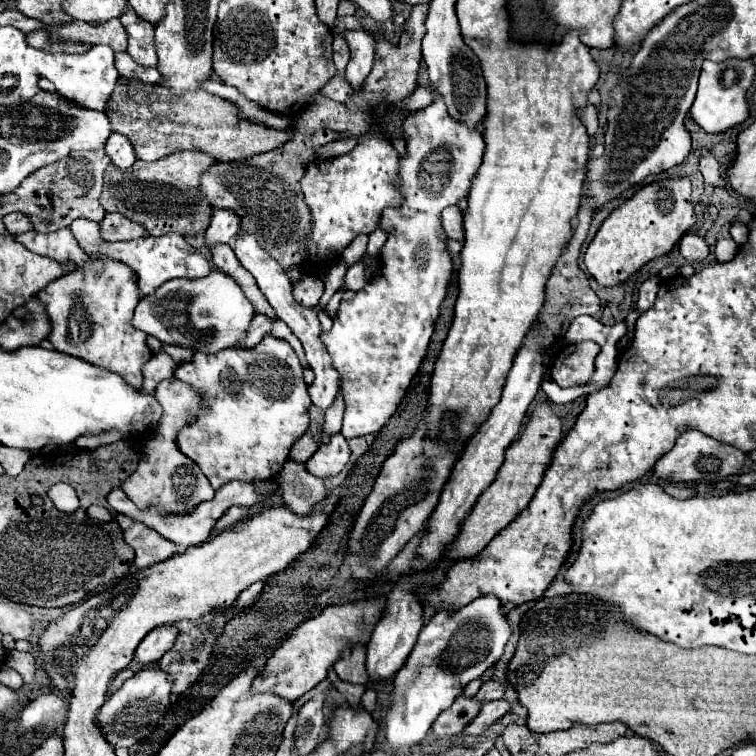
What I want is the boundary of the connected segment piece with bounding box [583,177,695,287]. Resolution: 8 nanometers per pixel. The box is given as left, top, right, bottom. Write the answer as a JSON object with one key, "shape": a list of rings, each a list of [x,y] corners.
{"shape":[[[689,177],[655,181],[651,185],[641,187],[633,197],[629,197],[625,203],[621,203],[617,209],[611,211],[611,215],[603,221],[603,225],[599,227],[595,239],[591,241],[591,245],[585,251],[585,257],[583,257],[585,259],[585,267],[587,267],[587,271],[593,275],[593,279],[599,285],[613,287],[619,281],[629,279],[647,261],[669,253],[675,247],[675,243],[683,235],[687,235],[691,231],[693,225],[695,225],[695,211],[693,211],[693,203],[691,203],[691,181],[689,181]]]}

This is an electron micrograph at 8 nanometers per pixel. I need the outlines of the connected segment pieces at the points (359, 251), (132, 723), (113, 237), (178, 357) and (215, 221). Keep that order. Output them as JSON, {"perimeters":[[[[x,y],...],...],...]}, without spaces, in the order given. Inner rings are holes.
{"perimeters":[[[[367,235],[355,237],[355,239],[351,241],[351,245],[349,245],[349,249],[345,249],[345,253],[343,253],[343,261],[345,261],[347,265],[357,263],[357,261],[359,261],[359,259],[365,255],[367,241],[369,241],[369,237],[367,237]]],[[[155,665],[141,669],[135,677],[125,681],[121,689],[111,693],[105,705],[97,713],[97,727],[101,729],[103,737],[113,747],[131,747],[141,737],[145,737],[159,721],[159,717],[167,711],[171,697],[171,681]]],[[[109,213],[101,221],[101,235],[105,241],[131,241],[145,237],[145,233],[147,229],[137,223],[121,223],[121,217],[117,217],[117,213]]],[[[163,343],[163,351],[169,354],[177,364],[190,362],[194,354],[193,351],[188,348],[165,343]]],[[[213,209],[213,217],[205,231],[205,239],[217,243],[229,243],[229,237],[233,237],[233,233],[237,233],[239,227],[241,219],[237,213],[229,209]]]]}

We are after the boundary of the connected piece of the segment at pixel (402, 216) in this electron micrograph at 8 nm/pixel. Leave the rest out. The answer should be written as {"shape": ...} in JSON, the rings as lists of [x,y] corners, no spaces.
{"shape":[[[437,97],[425,109],[419,109],[405,117],[405,137],[407,155],[401,159],[399,167],[405,203],[397,209],[385,209],[385,217],[381,217],[381,227],[389,233],[389,239],[381,249],[381,275],[375,281],[367,283],[355,295],[355,299],[341,301],[333,329],[321,331],[321,343],[329,351],[333,367],[343,375],[343,395],[347,407],[341,435],[345,439],[379,433],[379,429],[395,413],[427,353],[427,345],[439,317],[439,307],[447,295],[447,283],[453,273],[453,263],[447,253],[447,235],[441,229],[439,217],[445,207],[457,205],[461,197],[469,195],[471,181],[481,167],[485,151],[481,131],[477,127],[471,129],[465,121],[453,119],[447,113],[445,101],[441,97]]]}

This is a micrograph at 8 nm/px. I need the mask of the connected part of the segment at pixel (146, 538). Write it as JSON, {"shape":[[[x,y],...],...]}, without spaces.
{"shape":[[[117,515],[117,521],[123,529],[125,541],[129,545],[133,545],[133,549],[135,549],[135,563],[133,565],[137,571],[141,571],[149,565],[155,565],[163,559],[169,559],[177,551],[177,547],[171,541],[163,539],[157,531],[153,531],[153,529],[125,517],[125,515]]]}

